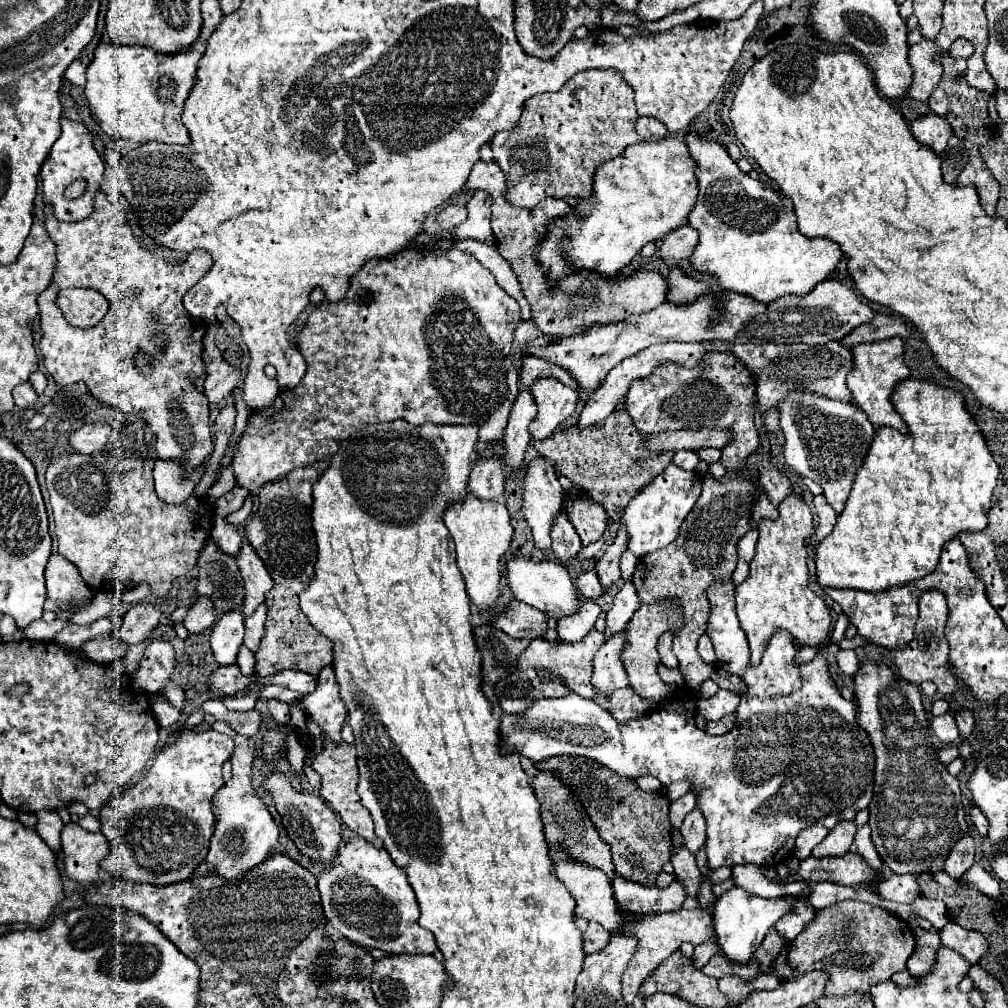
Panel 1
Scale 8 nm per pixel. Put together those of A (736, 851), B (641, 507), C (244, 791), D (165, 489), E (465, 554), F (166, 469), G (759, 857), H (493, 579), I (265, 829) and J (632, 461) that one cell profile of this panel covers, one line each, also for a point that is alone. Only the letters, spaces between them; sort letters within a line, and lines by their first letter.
A G
B
C I
D F
E H
J

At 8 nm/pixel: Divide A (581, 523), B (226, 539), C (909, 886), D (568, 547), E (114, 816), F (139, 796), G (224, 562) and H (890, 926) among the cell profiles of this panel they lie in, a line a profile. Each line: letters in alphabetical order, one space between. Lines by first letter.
A
B
C
D
E F
G
H

